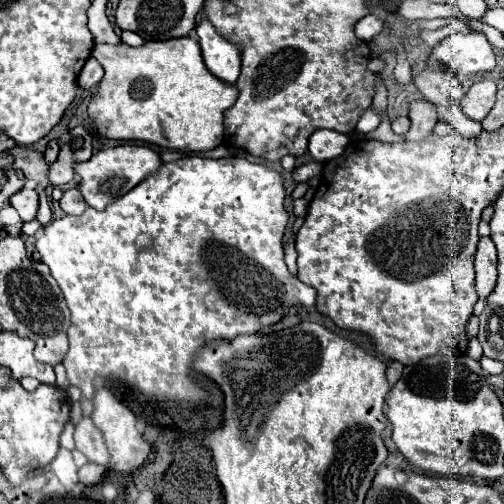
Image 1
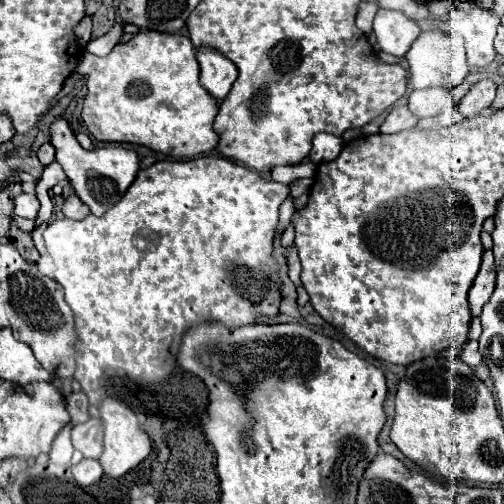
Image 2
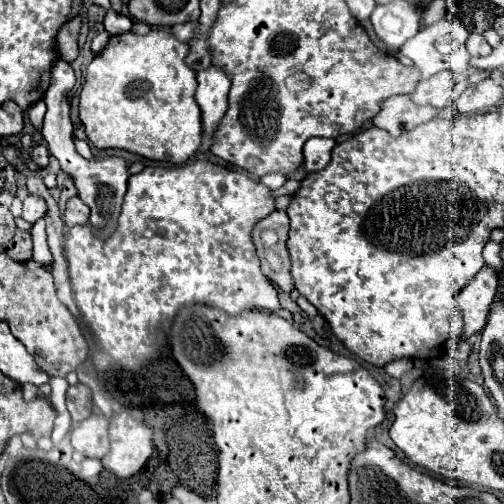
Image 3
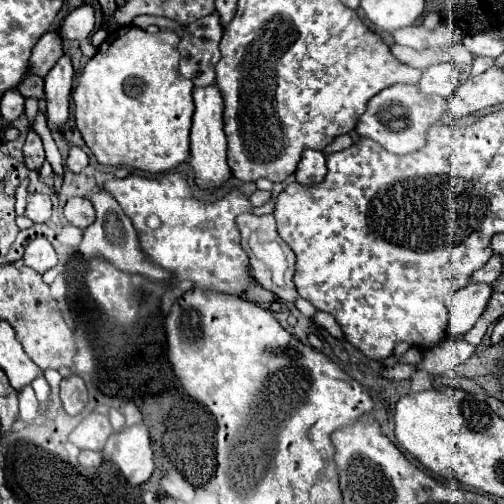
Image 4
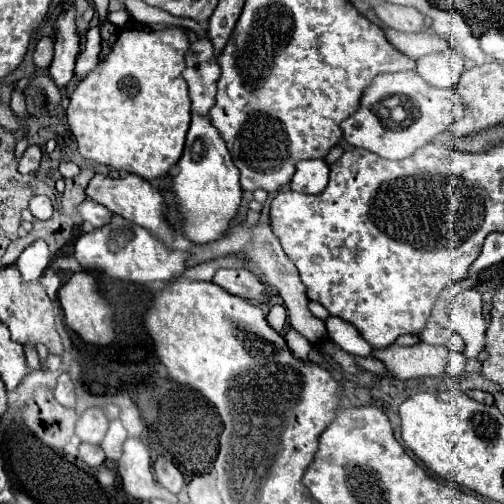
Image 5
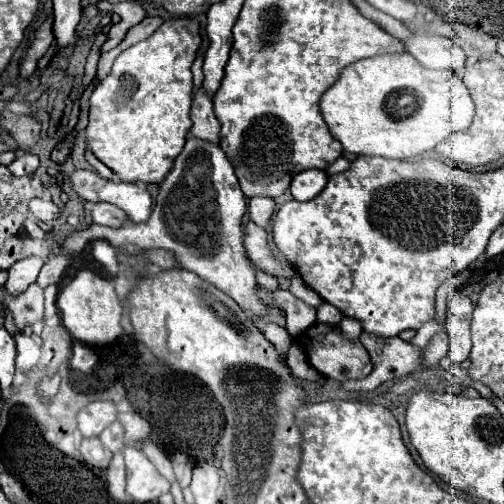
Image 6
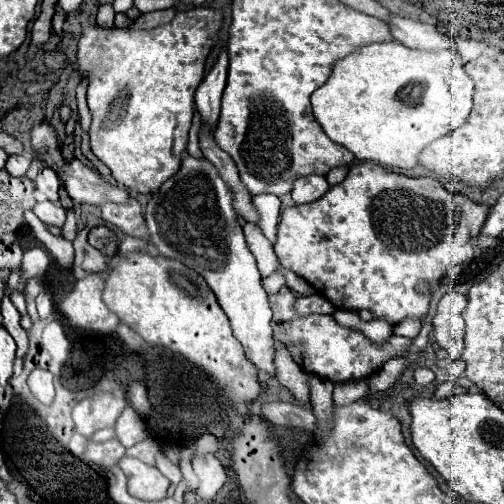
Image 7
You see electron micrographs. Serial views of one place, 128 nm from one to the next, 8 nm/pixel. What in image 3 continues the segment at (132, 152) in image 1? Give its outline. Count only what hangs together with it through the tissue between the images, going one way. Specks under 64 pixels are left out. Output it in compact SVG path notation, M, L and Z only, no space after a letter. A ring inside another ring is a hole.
M58 60L58 64L52 64L52 82L48 92L44 94L46 102L46 116L44 116L44 126L42 126L42 136L48 144L50 154L54 154L66 174L70 174L76 182L78 196L82 198L84 204L90 206L90 226L98 230L98 238L106 240L108 234L112 236L116 224L118 224L118 214L122 206L122 196L126 192L126 180L128 180L128 166L122 158L104 158L104 160L84 160L76 148L74 148L74 134L72 134L72 122L70 122L70 102L68 102L68 92L74 88L74 70L68 62Z

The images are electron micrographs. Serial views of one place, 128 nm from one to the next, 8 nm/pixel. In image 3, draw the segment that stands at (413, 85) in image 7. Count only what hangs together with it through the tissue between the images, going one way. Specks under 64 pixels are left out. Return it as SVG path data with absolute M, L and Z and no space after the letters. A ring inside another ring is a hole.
M400 94L390 96L380 104L380 112L372 118L372 124L376 128L386 130L394 138L400 138L418 124L424 124L438 116L438 112L440 112L438 108L414 104L410 94Z

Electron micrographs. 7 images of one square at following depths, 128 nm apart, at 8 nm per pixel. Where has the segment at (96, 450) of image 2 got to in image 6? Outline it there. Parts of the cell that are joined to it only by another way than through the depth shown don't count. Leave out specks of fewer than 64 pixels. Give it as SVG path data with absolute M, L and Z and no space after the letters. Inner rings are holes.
M90 402L78 412L78 430L84 438L100 436L100 432L116 420L116 406L112 402Z

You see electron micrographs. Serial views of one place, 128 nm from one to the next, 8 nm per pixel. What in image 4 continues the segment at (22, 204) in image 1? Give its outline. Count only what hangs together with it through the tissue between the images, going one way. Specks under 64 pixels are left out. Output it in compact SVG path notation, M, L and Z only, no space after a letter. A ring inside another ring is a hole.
M32 194L26 204L26 216L32 222L46 222L52 214L52 200L46 194Z

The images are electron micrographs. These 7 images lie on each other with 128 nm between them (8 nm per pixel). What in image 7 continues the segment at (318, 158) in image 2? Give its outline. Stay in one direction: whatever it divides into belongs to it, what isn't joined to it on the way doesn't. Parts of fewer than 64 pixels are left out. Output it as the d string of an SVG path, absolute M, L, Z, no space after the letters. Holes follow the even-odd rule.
M310 174L310 176L302 176L296 180L294 188L292 188L292 198L296 204L310 204L318 198L322 198L328 192L328 182L324 176L318 174Z

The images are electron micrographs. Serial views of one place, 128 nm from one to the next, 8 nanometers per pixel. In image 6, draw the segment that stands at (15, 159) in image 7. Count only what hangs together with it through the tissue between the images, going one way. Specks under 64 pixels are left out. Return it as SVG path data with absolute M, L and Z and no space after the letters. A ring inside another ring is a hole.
M20 152L16 156L16 160L8 166L8 170L14 174L14 176L32 176L38 168L38 156L30 154L30 152Z

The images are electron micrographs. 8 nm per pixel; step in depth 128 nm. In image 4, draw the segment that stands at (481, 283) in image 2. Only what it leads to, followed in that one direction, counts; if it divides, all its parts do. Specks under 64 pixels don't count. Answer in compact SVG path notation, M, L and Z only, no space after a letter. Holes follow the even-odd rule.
M468 284L466 288L460 288L446 298L452 336L464 334L476 324L486 308L490 294L492 290L488 284Z

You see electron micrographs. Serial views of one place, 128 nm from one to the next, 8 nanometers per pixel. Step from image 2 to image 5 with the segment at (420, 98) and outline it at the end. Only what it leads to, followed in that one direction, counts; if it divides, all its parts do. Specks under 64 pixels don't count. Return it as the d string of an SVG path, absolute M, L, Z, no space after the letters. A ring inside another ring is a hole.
M446 48L436 54L428 54L416 60L416 72L424 76L432 86L454 88L464 72L464 58L454 48Z

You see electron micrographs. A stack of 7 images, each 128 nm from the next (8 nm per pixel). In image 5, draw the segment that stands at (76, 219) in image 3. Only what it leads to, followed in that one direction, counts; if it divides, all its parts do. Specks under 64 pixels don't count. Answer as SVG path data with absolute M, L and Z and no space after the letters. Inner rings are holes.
M84 200L84 202L78 206L78 210L80 210L82 218L84 218L86 222L90 222L94 228L102 228L102 226L108 224L108 222L112 220L112 216L114 216L106 206L102 206L102 204L98 204L98 202L92 202L92 200Z

